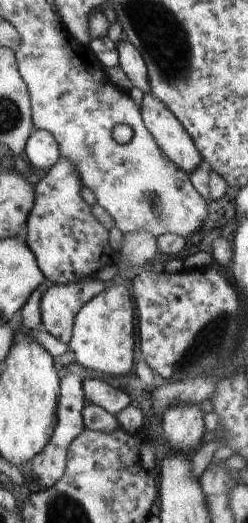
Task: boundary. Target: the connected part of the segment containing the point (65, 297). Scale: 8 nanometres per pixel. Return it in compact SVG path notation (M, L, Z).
M85 280L66 285L52 284L45 294L42 294L42 327L53 338L68 344L78 310L104 288L99 280Z

